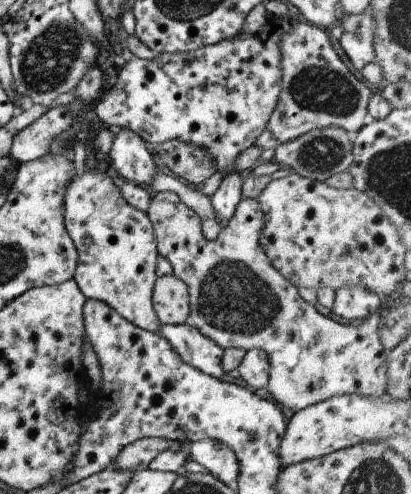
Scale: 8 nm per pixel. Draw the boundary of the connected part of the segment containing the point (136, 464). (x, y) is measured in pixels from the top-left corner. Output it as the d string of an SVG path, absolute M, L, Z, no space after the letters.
M143 438L133 442L132 444L126 445L120 454L113 460L113 465L116 470L122 472L131 472L136 474L138 471L144 468L149 468L150 463L162 452L168 449L172 449L175 444L170 440L164 440L163 438Z

